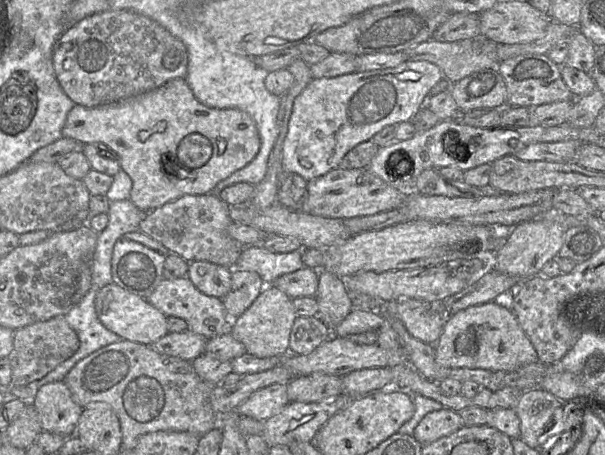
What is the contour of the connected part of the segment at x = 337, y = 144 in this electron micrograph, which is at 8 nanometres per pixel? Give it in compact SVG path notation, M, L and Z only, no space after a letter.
M405 61L393 68L354 72L337 76L333 78L312 79L304 90L296 97L292 107L292 113L288 123L288 131L283 143L282 151L282 168L285 171L296 173L302 176L306 181L310 181L319 176L325 175L339 167L343 157L357 145L370 140L375 134L380 132L384 127L390 125L397 125L401 122L411 121L414 114L425 105L427 101L427 94L430 89L443 78L441 69L428 61Z

